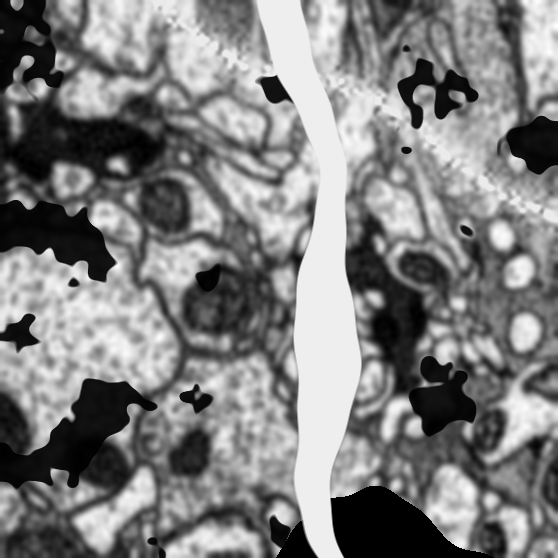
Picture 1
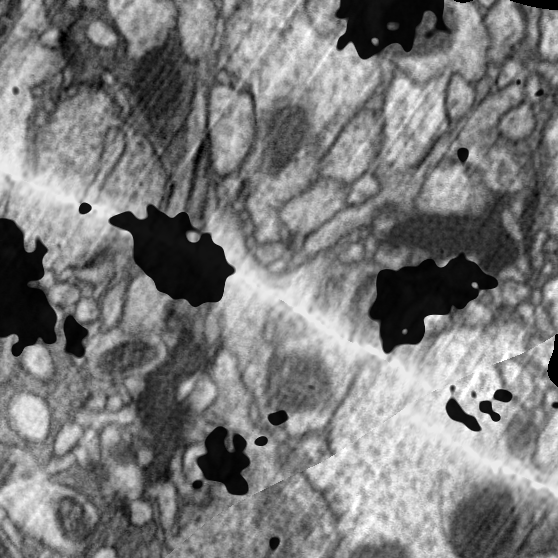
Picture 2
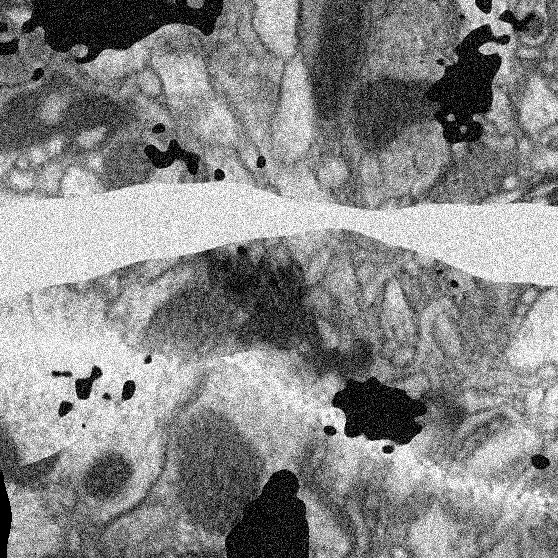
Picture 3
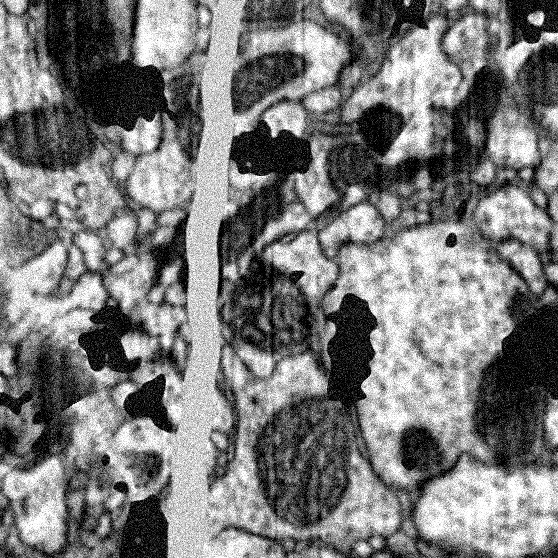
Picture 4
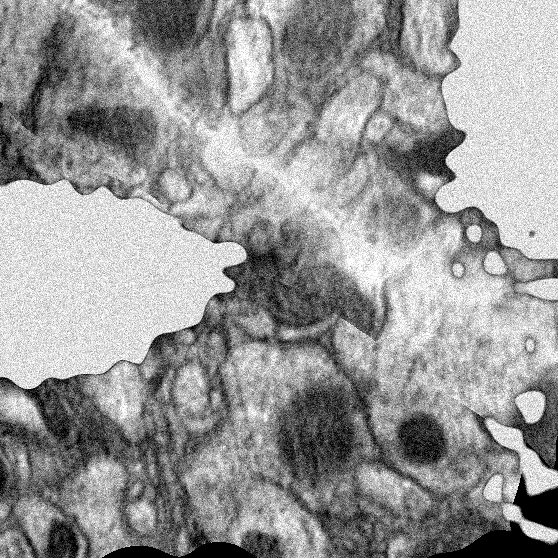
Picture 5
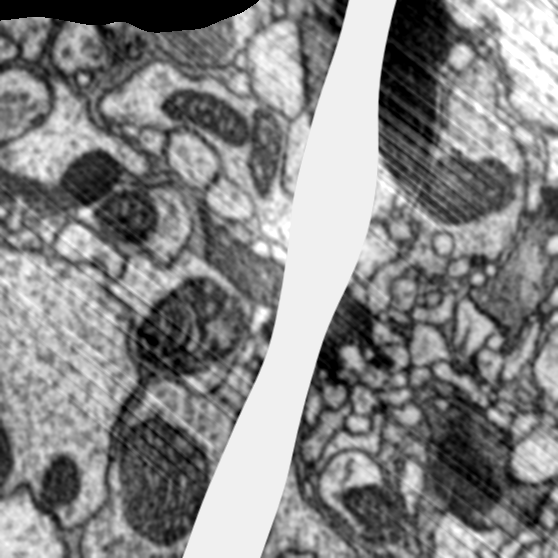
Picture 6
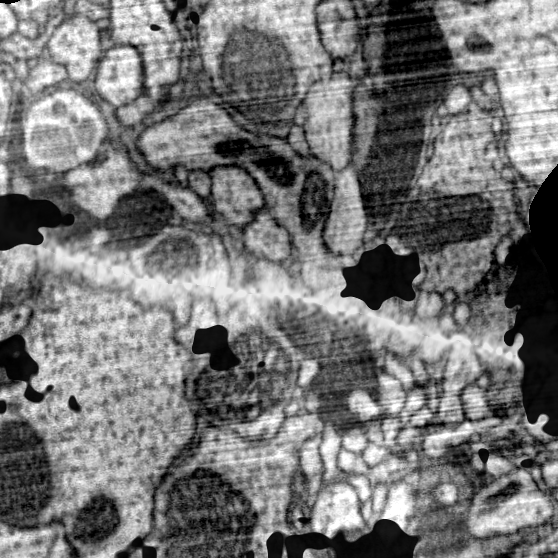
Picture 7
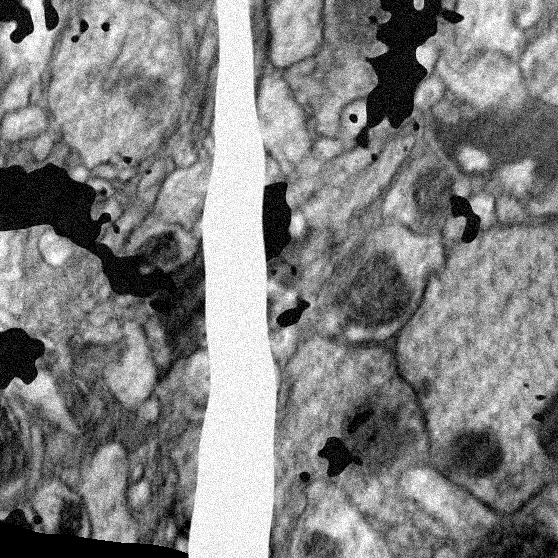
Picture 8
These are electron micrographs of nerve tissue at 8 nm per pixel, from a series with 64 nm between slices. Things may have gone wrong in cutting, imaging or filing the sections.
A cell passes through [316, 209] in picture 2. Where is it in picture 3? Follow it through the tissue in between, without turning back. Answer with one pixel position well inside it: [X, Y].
[215, 124]

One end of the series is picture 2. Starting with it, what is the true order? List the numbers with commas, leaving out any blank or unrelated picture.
2, 1, 8, 5, 3, 7, 6, 4

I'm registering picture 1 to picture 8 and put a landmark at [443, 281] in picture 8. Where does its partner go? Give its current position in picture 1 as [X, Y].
[138, 286]

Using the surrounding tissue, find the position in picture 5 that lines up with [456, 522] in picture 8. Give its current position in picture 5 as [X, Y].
[404, 513]

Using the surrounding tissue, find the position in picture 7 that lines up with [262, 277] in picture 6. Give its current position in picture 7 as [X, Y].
[320, 326]

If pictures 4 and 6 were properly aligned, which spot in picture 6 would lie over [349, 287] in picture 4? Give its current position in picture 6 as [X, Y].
[100, 306]

